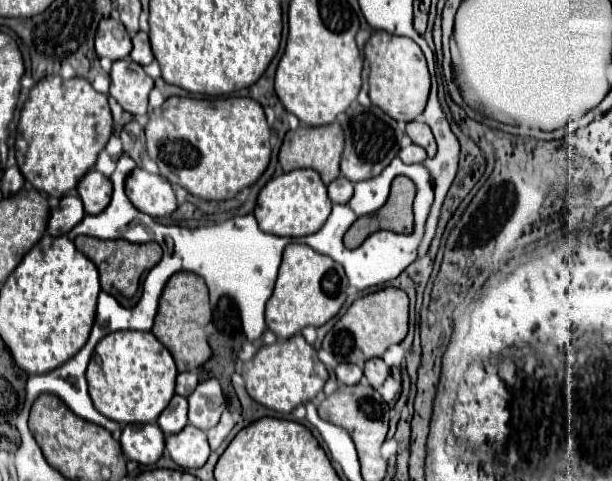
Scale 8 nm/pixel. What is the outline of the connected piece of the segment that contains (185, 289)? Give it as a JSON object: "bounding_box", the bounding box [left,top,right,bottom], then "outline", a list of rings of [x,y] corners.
{"bounding_box":[152,272,212,372],"outline":[[[176,272],[162,290],[152,334],[170,350],[178,372],[196,370],[210,358],[212,352],[204,332],[204,326],[210,320],[212,320],[212,308],[208,302],[208,290],[204,280],[192,272]]]}

